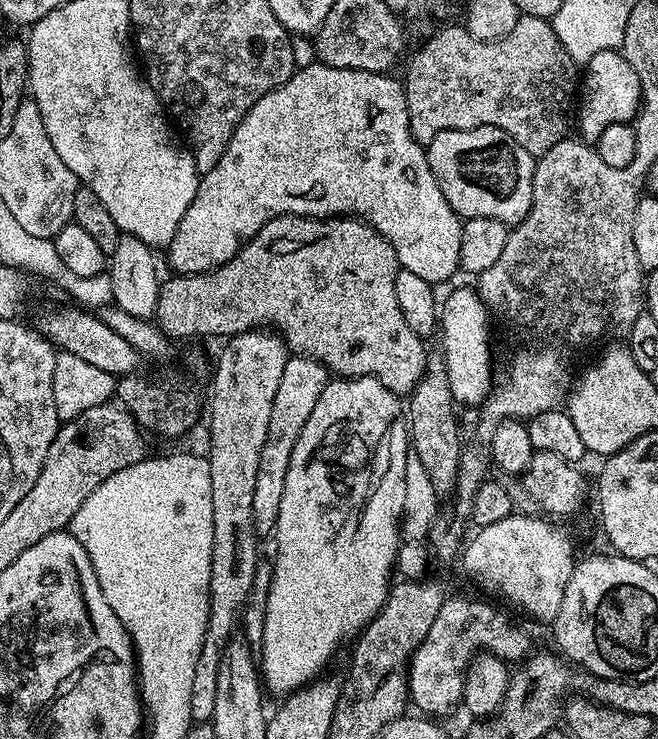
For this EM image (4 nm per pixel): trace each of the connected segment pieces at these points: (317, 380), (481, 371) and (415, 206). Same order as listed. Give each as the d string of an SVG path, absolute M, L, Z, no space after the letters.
M289 355L282 370L278 394L274 394L270 427L266 429L266 443L262 446L262 455L258 458L258 474L255 475L252 526L257 537L271 537L276 531L278 506L282 503L282 490L286 486L286 470L290 470L290 454L294 454L294 442L298 442L298 434L302 434L302 426L306 426L306 418L310 418L329 379L328 369L323 368L318 361L305 356Z
M456 288L449 294L445 304L443 301L438 316L438 337L444 343L442 355L450 382L450 394L457 405L483 405L494 383L492 356L488 353L488 320L490 313L480 301L479 291Z
M311 62L305 66L297 67L292 73L291 78L282 86L278 86L274 90L270 90L262 98L258 98L258 102L254 102L254 106L250 106L250 110L238 122L238 126L234 130L234 134L230 138L230 142L226 146L226 150L222 154L222 158L218 158L218 162L209 170L200 176L200 185L196 191L194 202L186 210L186 214L182 214L182 222L178 222L178 230L174 234L174 238L168 243L166 255L168 255L168 264L172 267L173 273L189 276L195 272L209 272L211 268L222 266L230 258L234 258L238 254L238 250L242 250L242 246L247 244L258 234L258 230L262 230L262 226L266 226L266 222L270 222L279 216L311 216L313 220L327 220L329 218L359 218L365 224L369 224L374 230L378 230L378 234L382 234L390 242L390 246L394 246L394 254L401 268L410 270L410 274L418 274L421 278L426 278L426 282L430 282L434 286L440 286L443 280L448 280L452 275L457 275L460 267L460 243L462 242L462 218L450 206L450 202L446 202L446 198L442 194L442 190L438 190L438 182L434 178L434 174L428 165L428 154L425 145L419 144L412 136L410 130L410 118L408 117L408 107L406 106L406 94L404 93L403 83L399 79L395 80L395 75L385 74L382 72L367 72L366 70L354 70L353 68L331 68L319 62Z

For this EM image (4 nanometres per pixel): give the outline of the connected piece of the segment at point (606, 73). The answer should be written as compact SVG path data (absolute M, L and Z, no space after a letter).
M602 50L602 54L594 54L582 68L582 87L578 92L578 108L580 117L575 117L574 124L580 127L579 139L585 144L595 145L597 138L611 124L626 124L635 121L640 111L640 83L634 70L626 58L616 50Z

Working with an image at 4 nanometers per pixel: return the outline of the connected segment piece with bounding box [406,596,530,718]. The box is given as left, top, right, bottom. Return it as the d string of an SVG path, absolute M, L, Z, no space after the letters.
M456 596L445 599L442 610L438 610L438 618L434 618L434 626L430 626L430 634L414 650L410 663L406 668L408 691L413 705L417 704L421 713L432 718L441 718L455 704L459 705L464 698L464 681L468 679L468 667L478 652L492 652L499 660L520 662L529 655L528 636L507 616L499 612L492 604L484 600L471 600L468 596Z

